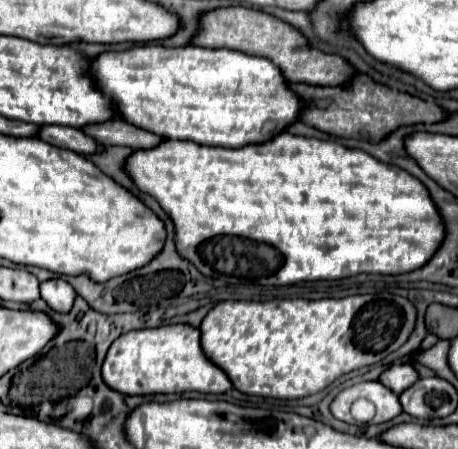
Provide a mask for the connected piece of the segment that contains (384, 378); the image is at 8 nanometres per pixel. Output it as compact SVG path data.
M400 364L400 366L390 366L388 370L384 370L378 378L380 384L384 384L388 390L392 390L394 394L404 392L404 388L412 386L416 382L418 374L412 368L412 364Z

